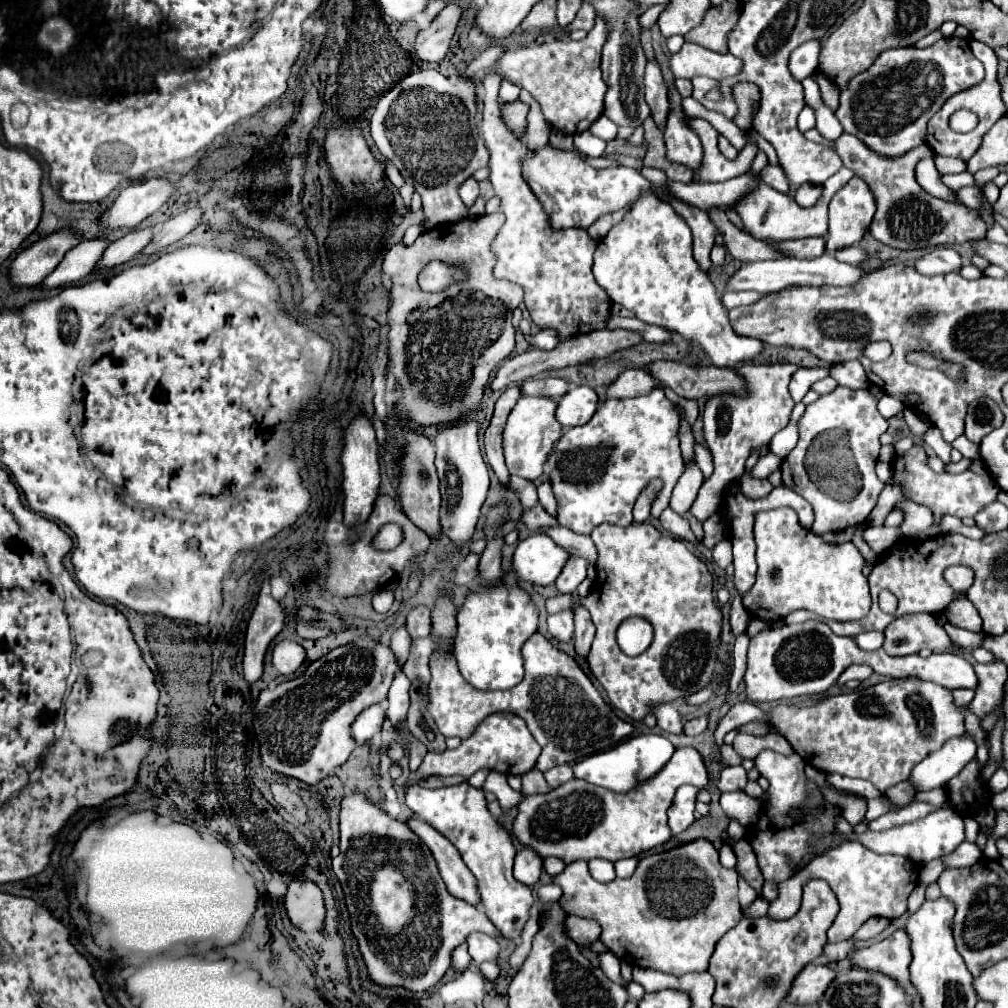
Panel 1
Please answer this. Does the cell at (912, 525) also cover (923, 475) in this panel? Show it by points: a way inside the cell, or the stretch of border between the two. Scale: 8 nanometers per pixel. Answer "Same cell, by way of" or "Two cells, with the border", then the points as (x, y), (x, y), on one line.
Two cells, with the border (908, 499), (913, 500), (917, 504), (928, 506), (933, 511), (934, 516), (934, 526), (930, 529), (930, 532), (927, 535), (912, 538)

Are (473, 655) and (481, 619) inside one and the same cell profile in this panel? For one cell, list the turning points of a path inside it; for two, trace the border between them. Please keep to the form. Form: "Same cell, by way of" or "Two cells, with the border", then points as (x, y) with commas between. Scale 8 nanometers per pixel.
Same cell, by way of (480, 627)

